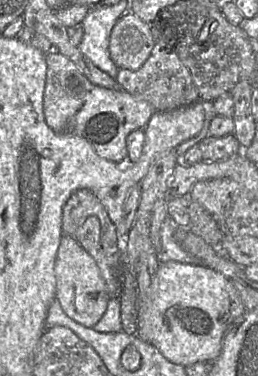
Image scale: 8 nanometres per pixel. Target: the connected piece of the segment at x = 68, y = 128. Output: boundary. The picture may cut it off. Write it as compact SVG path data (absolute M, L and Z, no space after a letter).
M53 50L46 54L46 81L43 112L47 125L56 133L73 132L87 140L102 158L118 163L127 156L127 136L136 129L144 129L155 109L150 103L136 99L121 88L109 89L92 83L67 57Z

